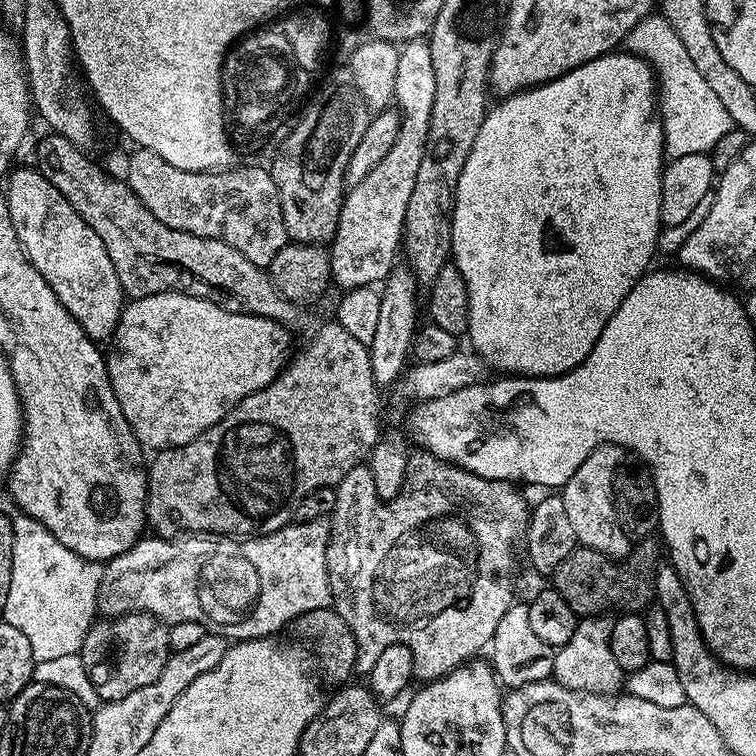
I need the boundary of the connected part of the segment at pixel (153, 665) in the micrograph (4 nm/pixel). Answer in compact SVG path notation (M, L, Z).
M131 612L115 618L100 618L86 634L78 660L88 671L92 688L104 702L121 700L139 688L150 686L166 666L170 655L169 625L149 612Z

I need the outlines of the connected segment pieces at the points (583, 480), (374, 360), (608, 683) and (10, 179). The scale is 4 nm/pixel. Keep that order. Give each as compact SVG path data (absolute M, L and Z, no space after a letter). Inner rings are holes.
M618 445L598 446L588 455L586 462L582 462L578 470L574 470L570 482L566 482L562 489L566 502L566 514L574 526L577 545L590 550L598 550L604 556L611 556L617 562L623 560L630 551L630 541L618 522L612 497L616 472L625 460L625 449L619 448Z
M408 266L393 268L387 280L383 281L380 292L382 310L378 310L378 327L374 334L374 342L368 345L372 378L378 386L395 385L409 363L418 331L416 311L419 308L421 311L422 308L421 301L420 304L416 301L416 288L418 289L416 274Z
M608 614L589 616L577 623L570 642L555 649L552 676L556 683L579 692L603 692L616 694L625 687L626 674L618 666L618 661L610 650L610 634L613 617Z
M13 167L6 177L6 183L10 222L14 222L18 242L22 242L22 250L30 258L31 264L46 279L62 306L65 306L71 316L86 330L89 337L97 342L111 339L120 324L126 297L110 254L106 254L106 246L102 246L102 238L98 238L98 234L94 234L92 227L80 217L78 210L74 210L74 206L66 202L58 186L54 186L54 182L37 172L35 167Z

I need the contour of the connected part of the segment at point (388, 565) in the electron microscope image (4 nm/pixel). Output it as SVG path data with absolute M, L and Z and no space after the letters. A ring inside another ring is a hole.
M416 450L409 455L408 472L404 475L404 488L392 500L383 500L374 490L374 478L367 466L357 466L342 478L342 482L335 485L336 505L330 517L330 531L328 534L328 549L326 550L326 562L328 563L328 581L332 591L331 607L350 626L350 634L354 634L354 642L358 646L356 655L356 672L367 674L372 671L374 662L378 662L382 650L386 646L406 646L412 655L412 674L417 681L431 682L444 676L447 672L453 672L462 664L479 657L480 651L487 649L494 638L494 630L498 630L498 622L502 622L502 614L514 602L512 587L516 584L516 548L512 543L521 539L522 529L528 520L530 511L529 501L524 501L524 496L519 492L511 480L487 480L473 472L467 472L465 468L459 468L457 464L450 464L446 460L439 460L436 456L423 450Z

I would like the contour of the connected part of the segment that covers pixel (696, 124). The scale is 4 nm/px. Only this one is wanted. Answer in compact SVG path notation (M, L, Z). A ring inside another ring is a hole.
M650 14L634 30L630 30L626 41L627 51L633 56L641 56L652 66L653 73L658 77L657 103L660 120L663 122L663 136L665 153L670 157L681 157L687 154L709 153L714 143L718 142L722 135L729 132L734 126L732 119L726 112L722 102L716 97L714 90L707 85L698 70L694 70L694 62L690 62L690 54L686 54L686 46L682 46L678 34L659 14Z

